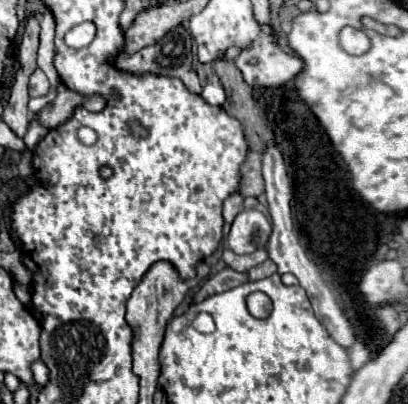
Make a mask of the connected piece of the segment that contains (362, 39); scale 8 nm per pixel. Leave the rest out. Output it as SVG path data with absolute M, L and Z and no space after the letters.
M342 28L340 32L340 46L348 54L364 54L370 46L370 38L356 28Z

